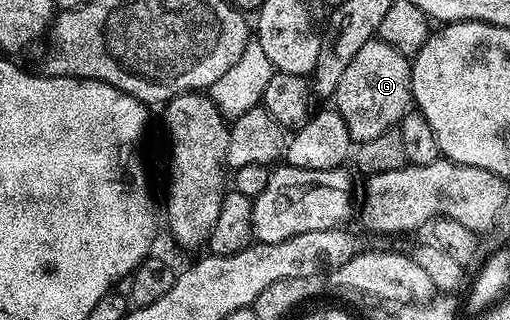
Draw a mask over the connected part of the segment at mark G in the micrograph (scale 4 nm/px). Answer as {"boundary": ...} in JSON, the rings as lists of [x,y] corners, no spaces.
{"boundary":[[[379,38],[366,42],[366,46],[362,46],[362,50],[354,54],[350,66],[346,66],[346,71],[338,81],[338,90],[334,97],[334,107],[342,114],[346,130],[350,130],[350,138],[357,145],[370,142],[370,138],[378,138],[378,134],[386,134],[390,129],[397,127],[413,104],[412,66],[409,57],[403,56],[398,50],[394,50],[394,46]]]}

